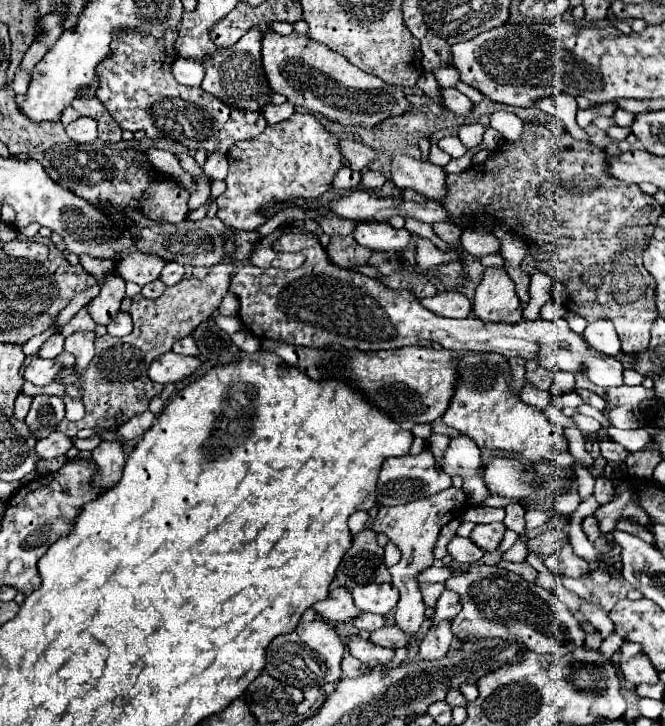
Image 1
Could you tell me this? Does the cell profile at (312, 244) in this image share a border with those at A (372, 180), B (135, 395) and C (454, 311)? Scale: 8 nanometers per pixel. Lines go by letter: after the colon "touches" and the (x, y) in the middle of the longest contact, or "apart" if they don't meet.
A: apart
B: touches (230, 280)
C: touches (440, 315)

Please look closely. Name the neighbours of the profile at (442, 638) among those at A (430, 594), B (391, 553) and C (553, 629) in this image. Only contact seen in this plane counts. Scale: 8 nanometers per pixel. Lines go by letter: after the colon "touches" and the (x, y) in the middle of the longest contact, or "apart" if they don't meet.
A: apart
B: apart
C: touches (451, 631)

